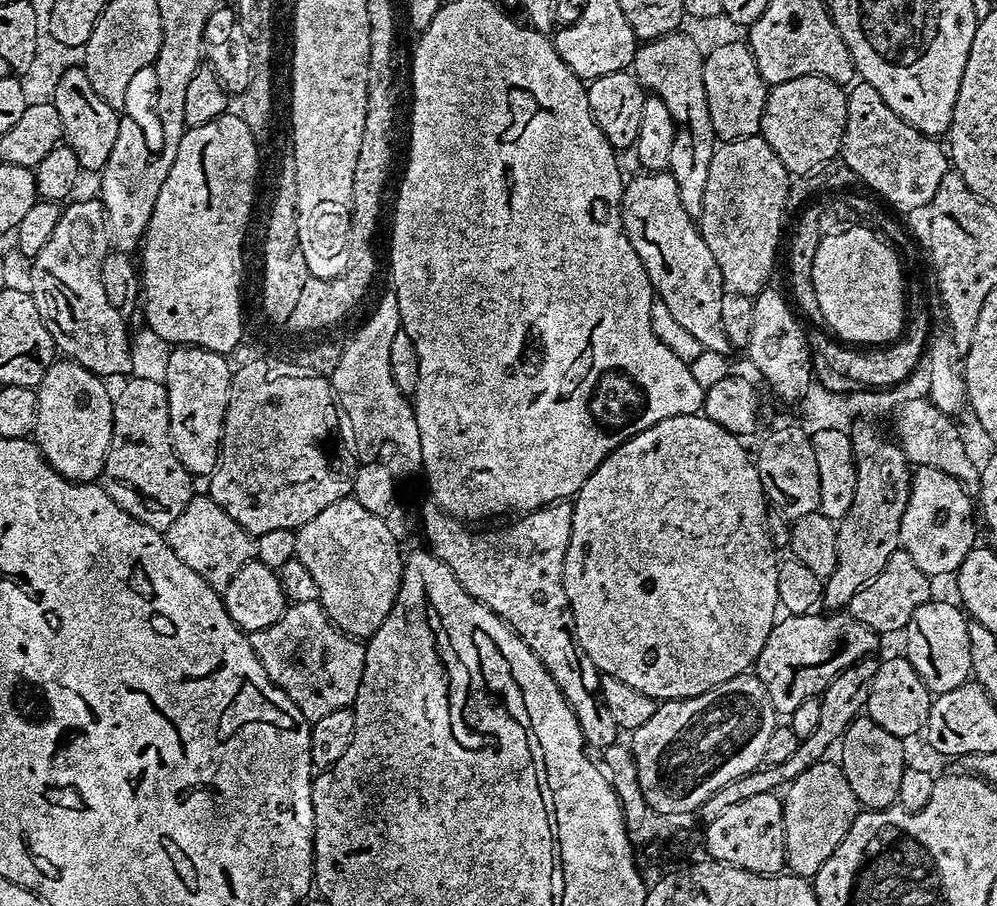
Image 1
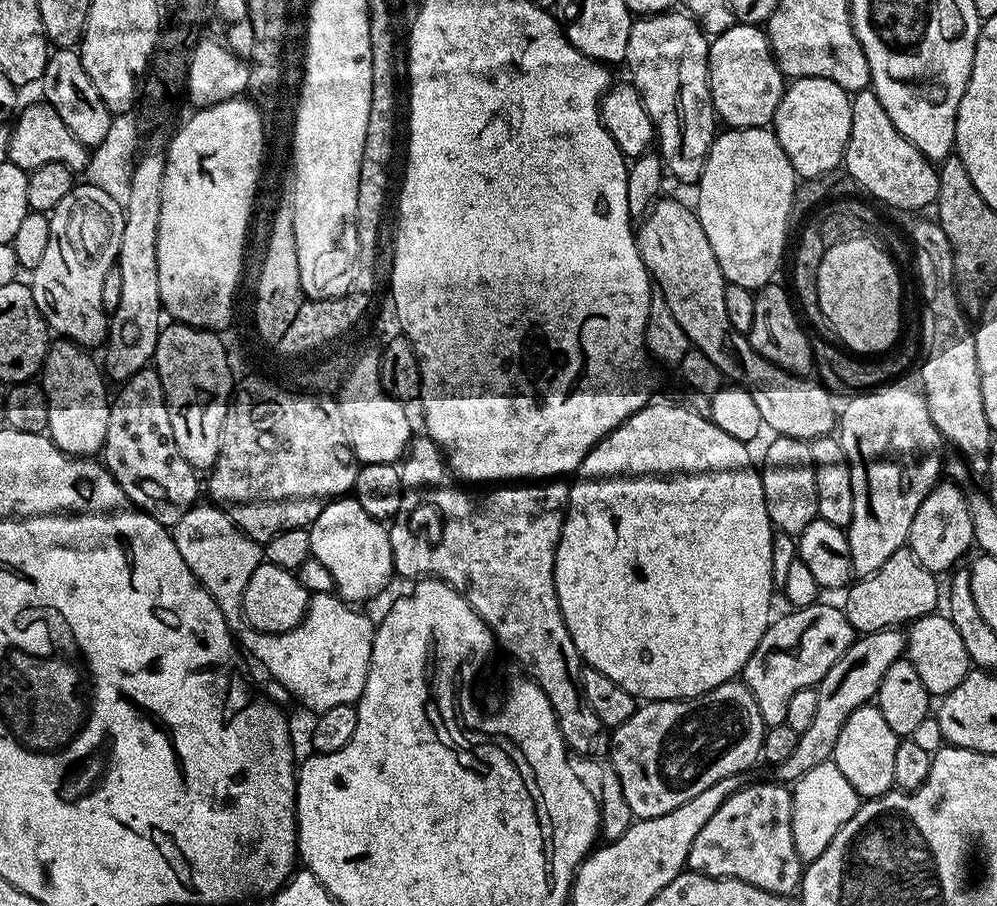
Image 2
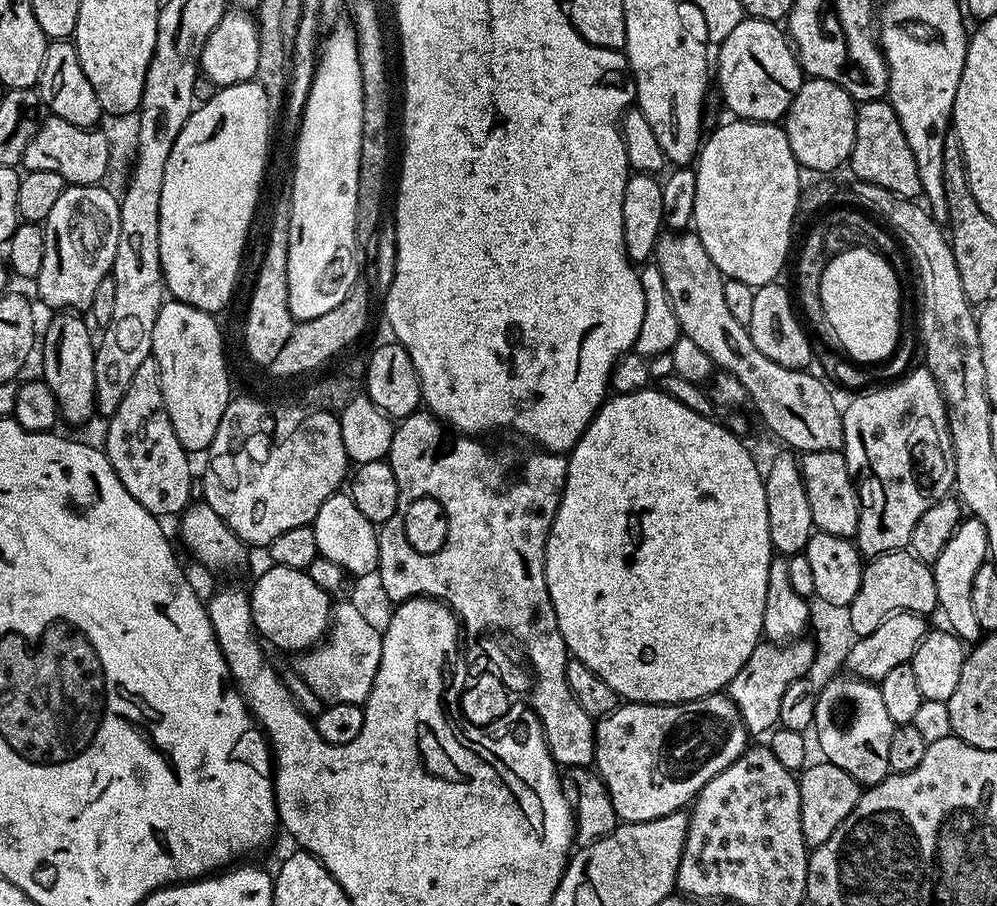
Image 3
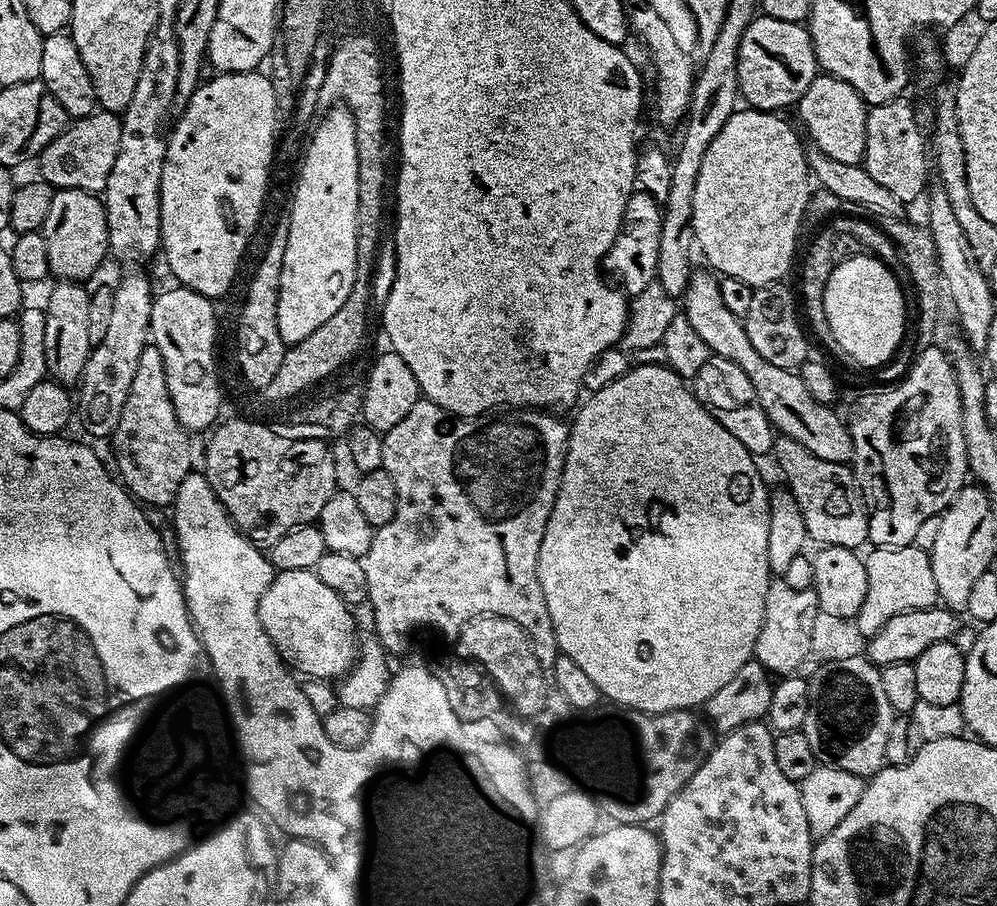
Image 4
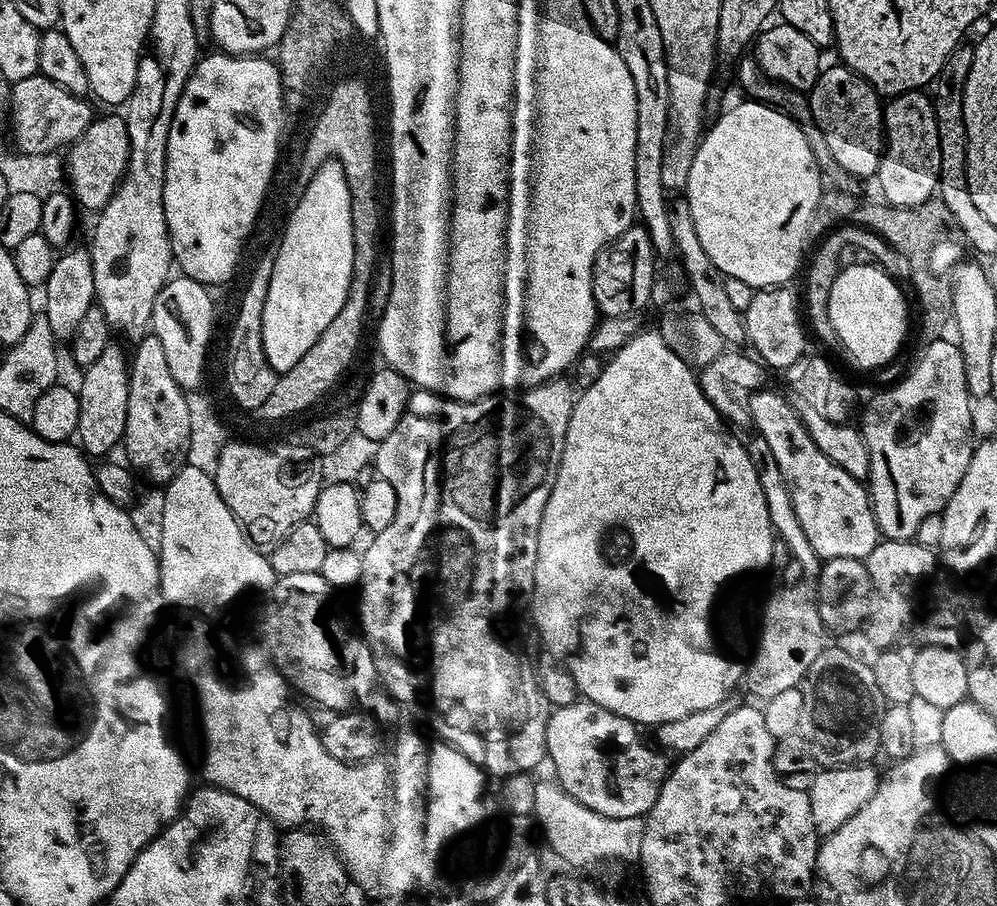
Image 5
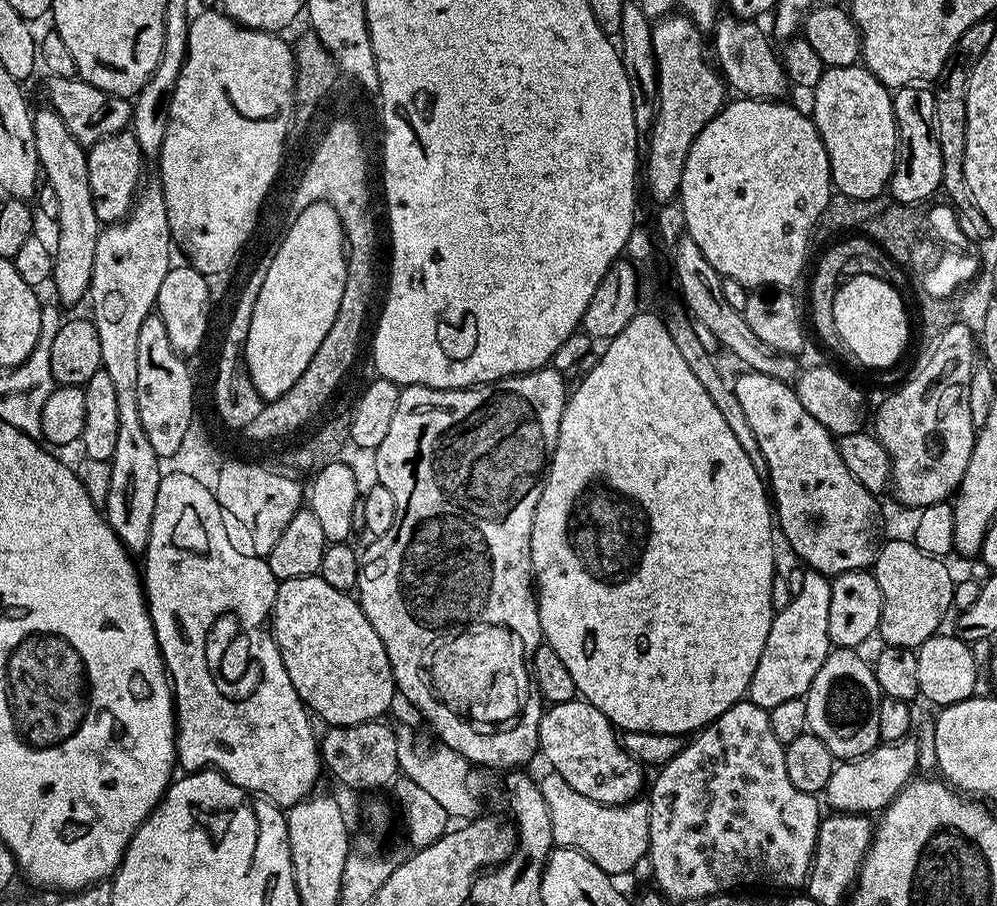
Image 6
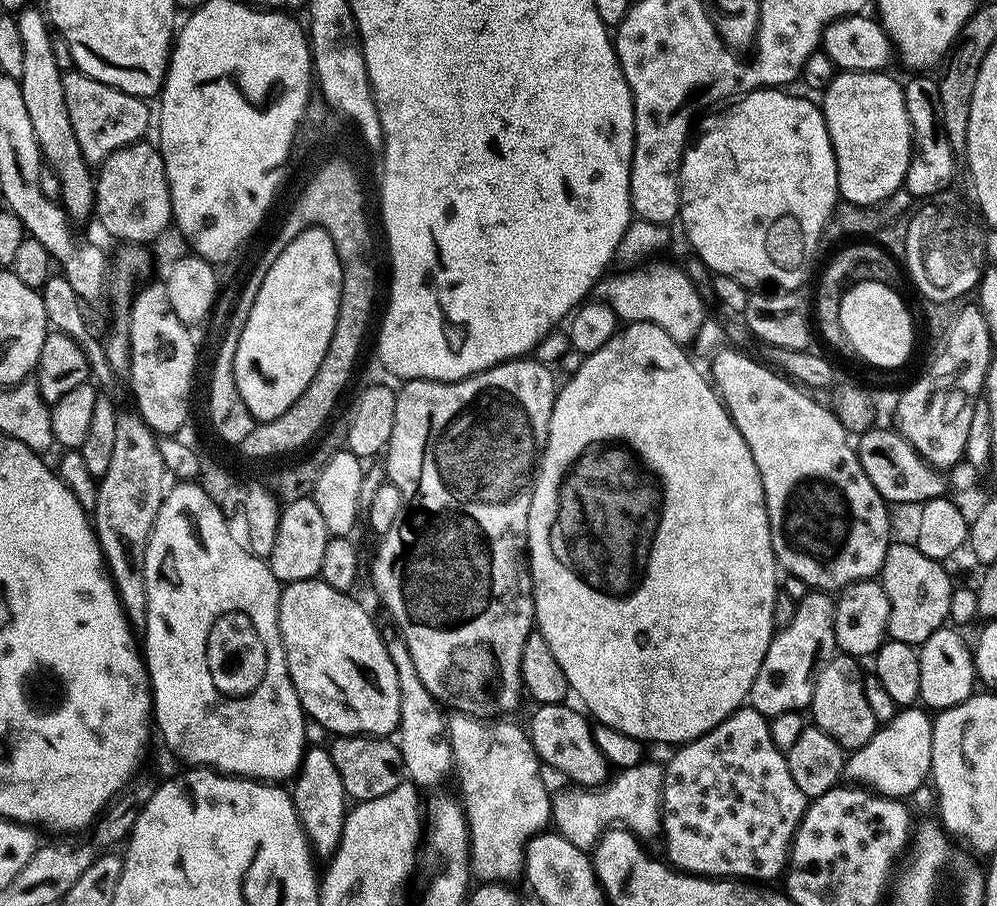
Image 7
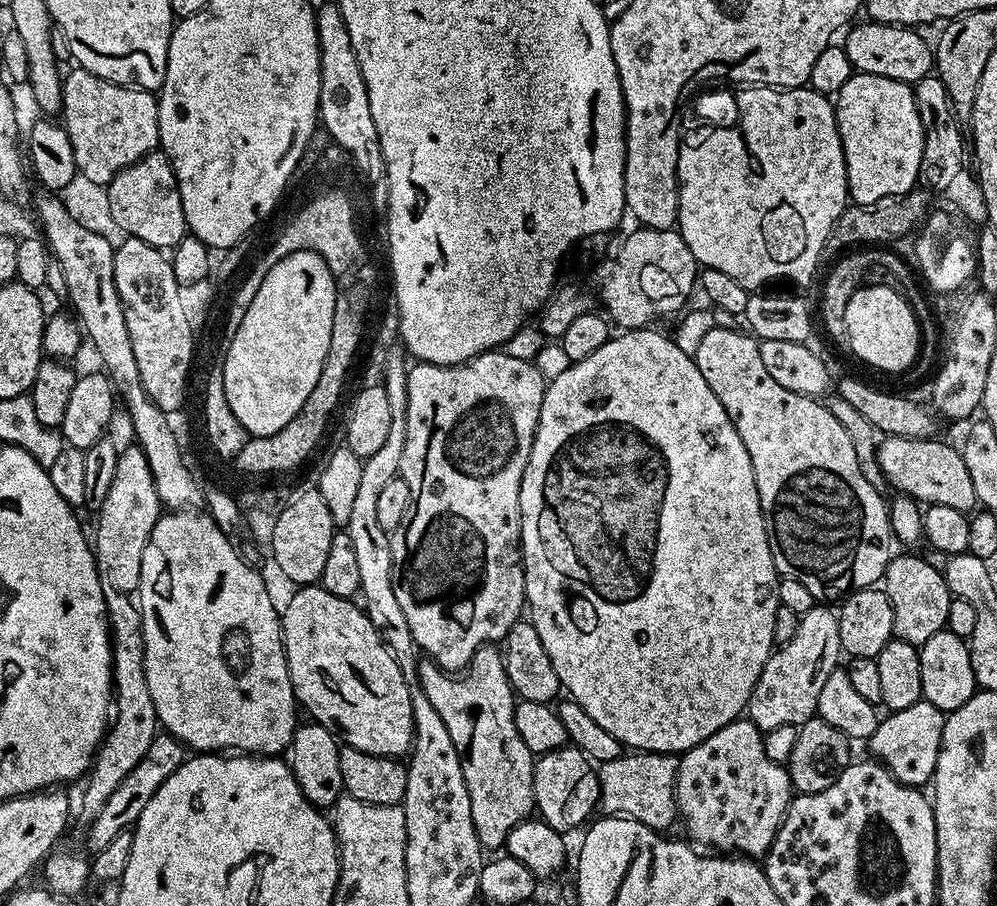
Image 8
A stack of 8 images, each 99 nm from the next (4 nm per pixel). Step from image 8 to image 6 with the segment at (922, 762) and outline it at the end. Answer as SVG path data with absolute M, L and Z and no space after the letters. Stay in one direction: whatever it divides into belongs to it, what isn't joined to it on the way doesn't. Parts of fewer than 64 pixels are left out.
M909 738L907 740L899 740L898 742L894 742L893 744L885 744L881 743L877 748L874 750L870 750L870 754L866 754L865 756L858 757L857 760L846 760L840 763L837 763L835 767L833 767L832 773L830 774L830 782L826 782L826 786L824 787L822 796L823 799L826 801L828 799L829 809L831 809L832 812L858 812L861 814L879 814L884 811L885 808L887 808L888 804L891 802L891 800L898 795L901 790L908 785L908 781L913 779L917 775L916 772L916 763L920 760L920 748L918 745L914 742L915 739Z

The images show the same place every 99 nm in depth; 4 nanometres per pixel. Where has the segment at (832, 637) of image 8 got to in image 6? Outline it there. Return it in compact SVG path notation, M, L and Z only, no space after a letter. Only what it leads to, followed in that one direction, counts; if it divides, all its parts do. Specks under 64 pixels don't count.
M807 571L802 590L792 593L792 600L786 607L773 615L770 634L766 634L766 646L762 646L762 658L758 658L758 670L754 670L754 678L748 687L747 699L759 708L773 708L781 702L790 702L790 698L803 698L808 695L810 682L814 682L814 674L822 670L822 662L826 662L830 651L828 631L830 630L830 590L832 580L821 572Z

